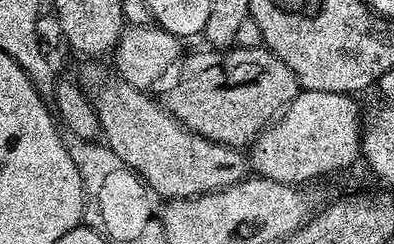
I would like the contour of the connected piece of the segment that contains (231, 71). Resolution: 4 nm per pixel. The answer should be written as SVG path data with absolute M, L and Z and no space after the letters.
M246 46L228 52L204 49L186 53L180 59L177 79L163 97L163 105L186 128L207 140L224 146L248 147L297 99L299 85L295 72L266 48Z

